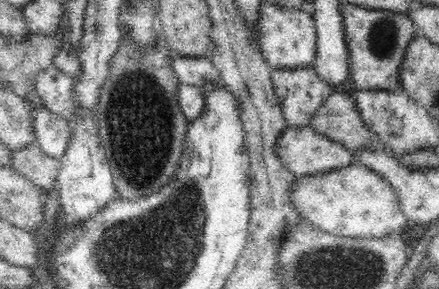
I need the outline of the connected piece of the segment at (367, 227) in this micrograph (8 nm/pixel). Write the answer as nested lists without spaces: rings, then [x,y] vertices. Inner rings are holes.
[[[355,163],[317,175],[298,177],[291,191],[291,204],[307,226],[354,238],[398,235],[407,225],[401,202],[393,186],[369,166]]]

